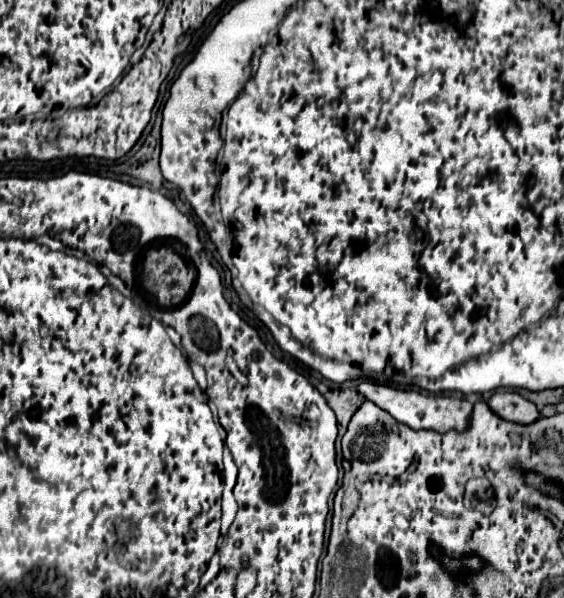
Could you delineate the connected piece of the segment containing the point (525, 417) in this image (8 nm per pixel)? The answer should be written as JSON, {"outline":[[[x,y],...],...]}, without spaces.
{"outline":[[[497,392],[487,402],[493,412],[497,412],[501,418],[505,418],[509,422],[533,424],[535,420],[541,418],[539,408],[533,402],[529,402],[527,398],[519,396],[517,392]]]}

